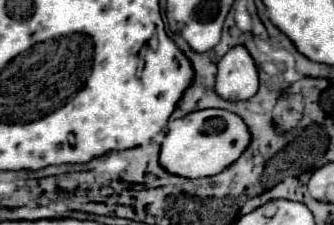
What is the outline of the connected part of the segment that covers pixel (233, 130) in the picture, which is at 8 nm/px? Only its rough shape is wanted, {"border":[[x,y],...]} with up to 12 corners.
{"border":[[203,109],[167,125],[159,163],[211,177],[249,141],[237,113]]}

